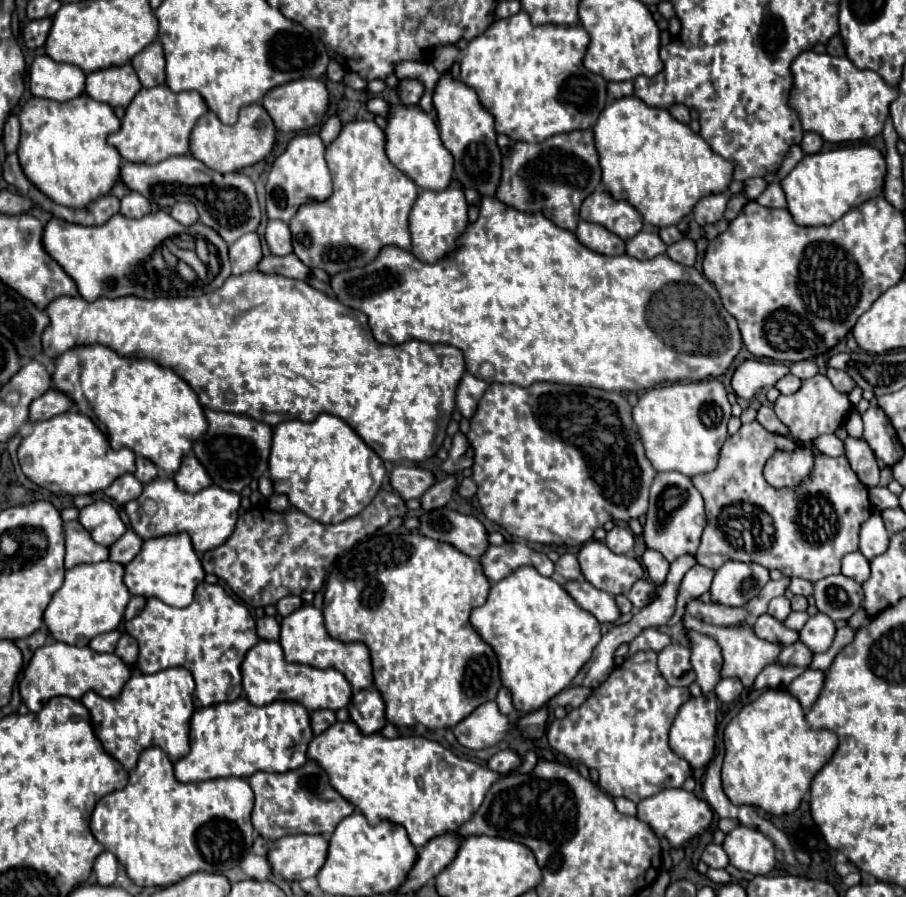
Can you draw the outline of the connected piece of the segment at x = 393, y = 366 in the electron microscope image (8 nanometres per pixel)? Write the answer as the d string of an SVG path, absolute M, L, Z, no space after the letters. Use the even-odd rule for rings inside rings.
M257 269L231 275L223 287L201 297L101 297L93 303L81 297L59 297L47 307L47 315L51 323L43 333L43 351L49 359L79 343L101 343L119 355L153 359L173 369L191 385L199 403L215 411L249 415L271 427L285 419L313 423L321 413L341 417L383 461L391 463L421 463L435 457L447 437L457 385L465 373L461 349L417 339L401 345L381 345L373 339L363 311L341 305L305 281L265 275ZM225 391L233 391L235 399L229 401Z

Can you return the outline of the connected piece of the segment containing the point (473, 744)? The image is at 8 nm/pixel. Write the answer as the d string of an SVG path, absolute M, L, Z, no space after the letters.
M487 701L457 723L453 733L467 749L487 749L501 743L509 729L513 729L513 721L499 711L495 701Z

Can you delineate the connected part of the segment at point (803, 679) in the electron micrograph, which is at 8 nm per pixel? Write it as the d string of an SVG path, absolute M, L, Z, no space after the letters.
M807 669L803 675L799 675L799 677L787 687L787 691L801 703L803 711L809 711L811 705L815 703L815 699L819 697L821 689L823 689L823 681L825 681L825 673L823 673L823 671Z

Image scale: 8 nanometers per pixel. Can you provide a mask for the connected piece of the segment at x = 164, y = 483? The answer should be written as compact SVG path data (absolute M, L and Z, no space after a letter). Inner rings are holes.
M155 479L151 483L147 483L143 487L141 497L129 501L125 505L125 511L129 515L131 527L133 531L141 537L141 539L151 539L151 537L161 537L161 535L169 535L169 533L179 533L179 531L187 531L193 547L201 553L215 549L219 545L223 545L229 535L235 529L237 523L237 511L239 511L239 495L237 493L229 493L223 491L217 485L209 485L205 489L201 489L199 493L183 493L175 487L173 479ZM153 501L157 505L155 513L147 513L145 511L145 503Z

